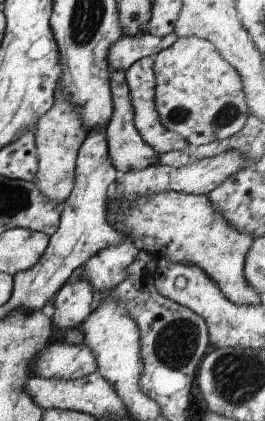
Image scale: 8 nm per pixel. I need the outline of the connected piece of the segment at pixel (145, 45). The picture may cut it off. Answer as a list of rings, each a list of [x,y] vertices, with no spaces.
[[[175,31],[161,38],[150,33],[140,34],[139,36],[124,35],[109,49],[108,65],[112,71],[126,71],[139,59],[155,56],[172,46],[178,38]]]

